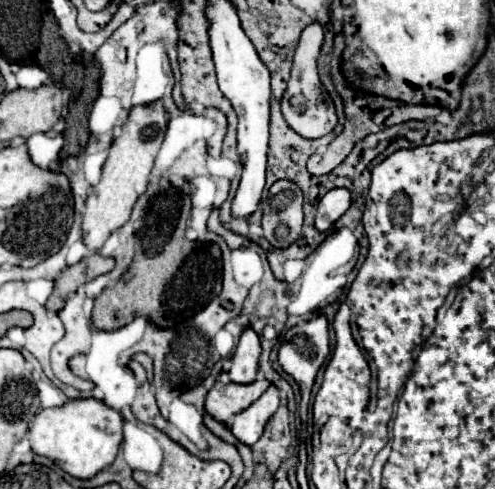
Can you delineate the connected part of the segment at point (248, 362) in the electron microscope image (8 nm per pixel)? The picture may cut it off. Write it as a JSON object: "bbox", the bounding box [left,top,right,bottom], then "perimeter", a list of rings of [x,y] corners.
{"bbox":[229,328,261,384],"perimeter":[[[245,328],[241,334],[241,340],[235,348],[233,354],[233,366],[229,370],[231,382],[237,384],[249,384],[257,378],[257,360],[261,354],[261,344],[259,344],[259,336],[253,328]]]}

